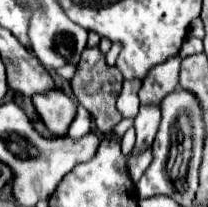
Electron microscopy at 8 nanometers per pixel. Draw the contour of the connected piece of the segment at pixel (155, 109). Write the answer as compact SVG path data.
M159 103L141 105L139 115L135 117L135 125L133 125L137 129L137 143L135 143L133 153L139 153L139 149L151 147L157 135L159 123L161 123L161 105Z

